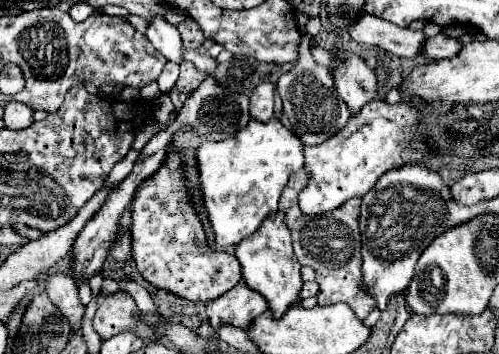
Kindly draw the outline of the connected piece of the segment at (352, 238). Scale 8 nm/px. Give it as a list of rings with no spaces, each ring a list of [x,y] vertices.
[[[305,171],[293,173],[289,177],[287,187],[283,189],[283,195],[279,199],[279,211],[285,213],[285,225],[291,231],[293,237],[293,251],[301,265],[307,265],[315,269],[319,293],[317,301],[319,305],[333,305],[333,303],[347,303],[357,317],[367,317],[367,313],[375,307],[373,297],[367,293],[361,293],[361,235],[359,235],[359,205],[361,201],[347,201],[341,205],[341,209],[335,209],[333,213],[309,217],[303,215],[297,205],[297,193],[305,185]]]

